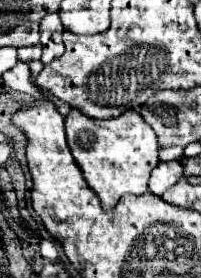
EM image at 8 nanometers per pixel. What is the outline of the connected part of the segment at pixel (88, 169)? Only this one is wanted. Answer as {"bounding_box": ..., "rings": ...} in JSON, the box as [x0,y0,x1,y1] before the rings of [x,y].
{"bounding_box":[66,109,158,209],"rings":[[[72,109],[66,117],[68,147],[84,173],[86,183],[100,197],[104,209],[114,209],[118,199],[126,193],[142,195],[148,191],[150,171],[158,165],[158,141],[154,129],[142,121],[136,111],[122,113],[116,119],[94,121],[78,109]]]}

